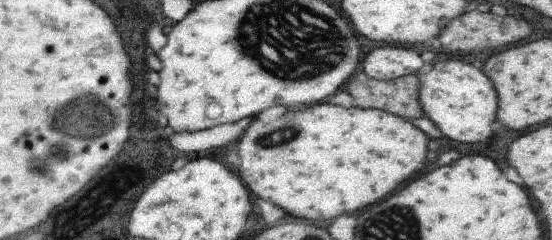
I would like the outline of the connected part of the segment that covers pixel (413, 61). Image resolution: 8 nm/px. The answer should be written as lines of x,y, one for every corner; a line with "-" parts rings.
382,44
367,54
363,70
369,78
379,81
393,81
396,78
416,75
426,69
422,56
406,46

